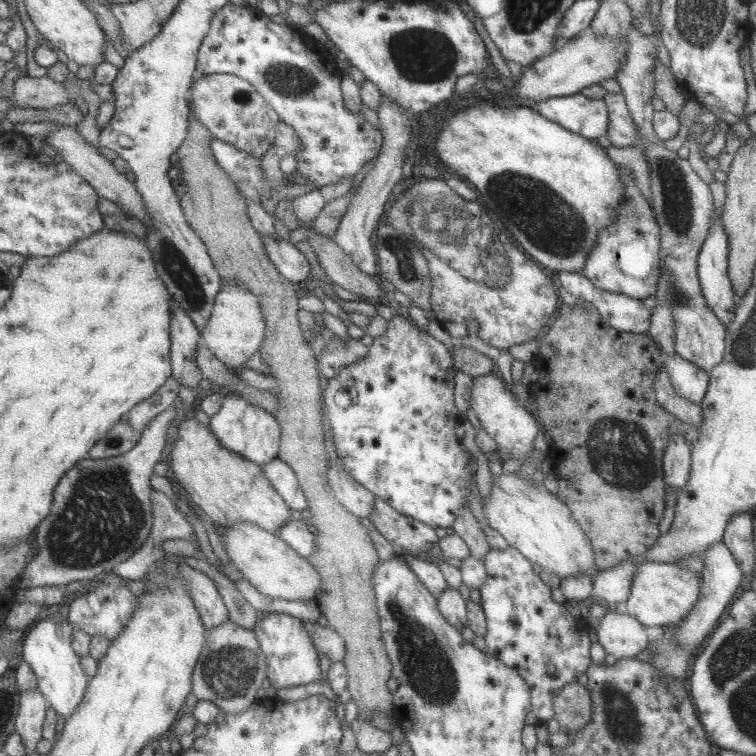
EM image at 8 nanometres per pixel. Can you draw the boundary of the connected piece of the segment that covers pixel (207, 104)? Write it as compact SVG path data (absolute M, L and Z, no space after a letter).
M211 74L197 77L192 84L193 109L199 120L217 139L233 144L257 159L276 144L281 116L251 82L233 74Z

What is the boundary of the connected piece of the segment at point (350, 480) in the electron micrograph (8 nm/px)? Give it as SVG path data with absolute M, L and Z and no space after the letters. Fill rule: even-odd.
M338 455L333 465L329 459L328 466L329 482L332 484L333 491L336 492L337 500L340 500L340 503L344 504L355 516L361 518L371 516L376 503L375 494L347 472L345 464Z

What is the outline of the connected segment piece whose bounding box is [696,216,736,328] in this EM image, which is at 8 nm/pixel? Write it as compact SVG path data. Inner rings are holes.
M715 216L715 222L708 226L708 234L699 249L696 271L705 303L709 306L709 310L713 311L713 316L717 317L719 323L725 328L733 320L736 305L736 298L730 284L731 279L727 276L727 252L729 252L727 235L723 231L720 216Z

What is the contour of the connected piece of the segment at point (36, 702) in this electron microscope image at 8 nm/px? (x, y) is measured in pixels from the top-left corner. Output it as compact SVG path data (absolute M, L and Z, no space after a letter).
M39 690L21 692L21 705L15 730L23 737L27 754L37 753L37 744L43 738L43 724L50 703Z

